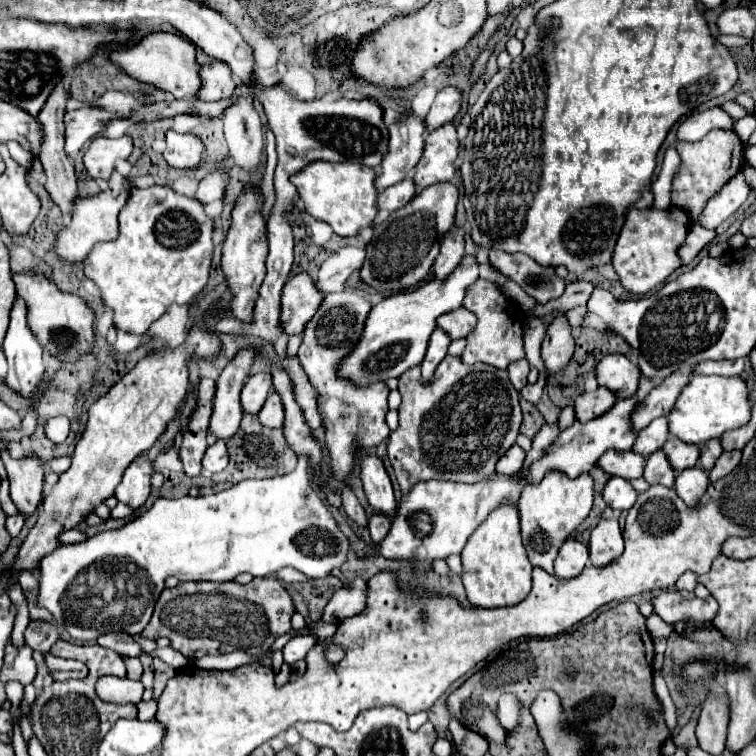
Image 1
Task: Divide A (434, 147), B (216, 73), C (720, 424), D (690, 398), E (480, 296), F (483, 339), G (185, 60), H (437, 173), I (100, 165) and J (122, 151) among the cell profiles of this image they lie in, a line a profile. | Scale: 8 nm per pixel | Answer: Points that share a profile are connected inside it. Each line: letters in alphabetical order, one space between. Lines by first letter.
A H
B
C D
E F
G
I J

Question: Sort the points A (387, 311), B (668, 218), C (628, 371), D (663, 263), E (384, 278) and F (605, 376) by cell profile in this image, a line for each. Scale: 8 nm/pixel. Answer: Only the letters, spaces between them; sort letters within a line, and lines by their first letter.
A
B D
C F
E

